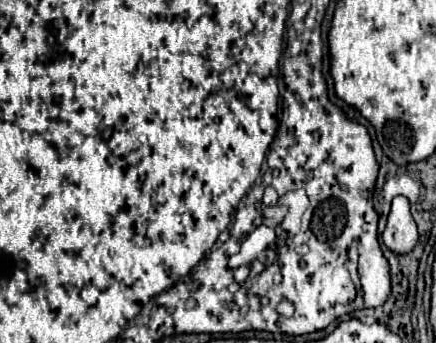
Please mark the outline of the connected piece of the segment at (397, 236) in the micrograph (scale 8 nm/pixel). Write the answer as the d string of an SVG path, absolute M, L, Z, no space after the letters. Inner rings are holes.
M395 197L387 227L383 231L385 245L395 253L409 253L417 243L417 225L409 213L409 201L405 197Z

